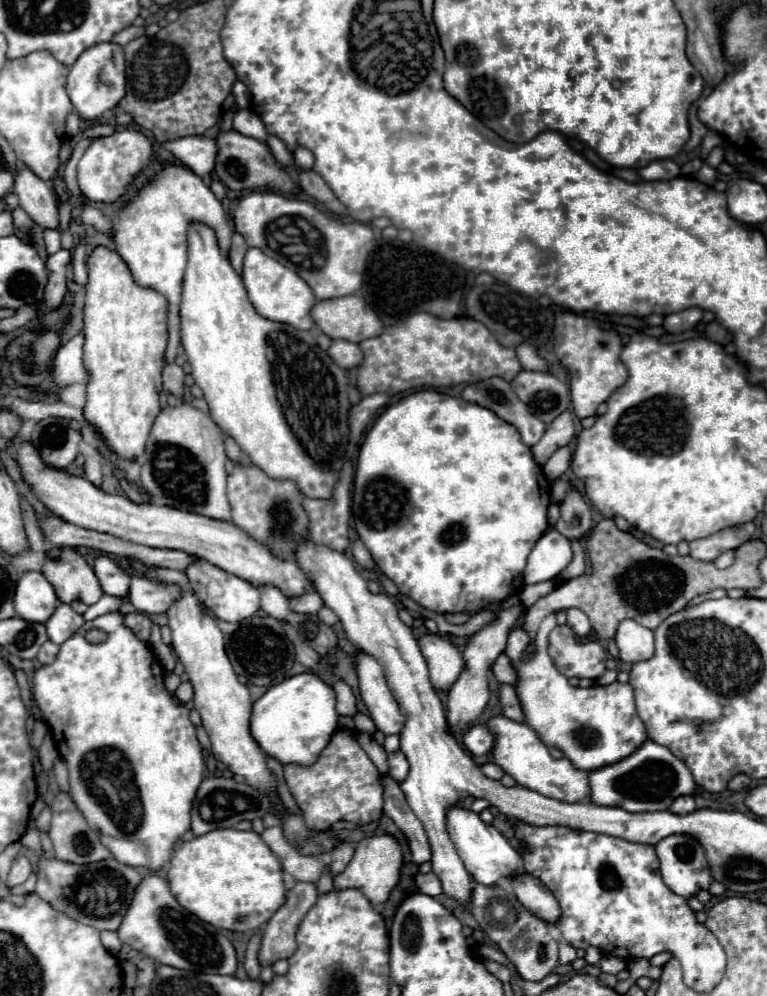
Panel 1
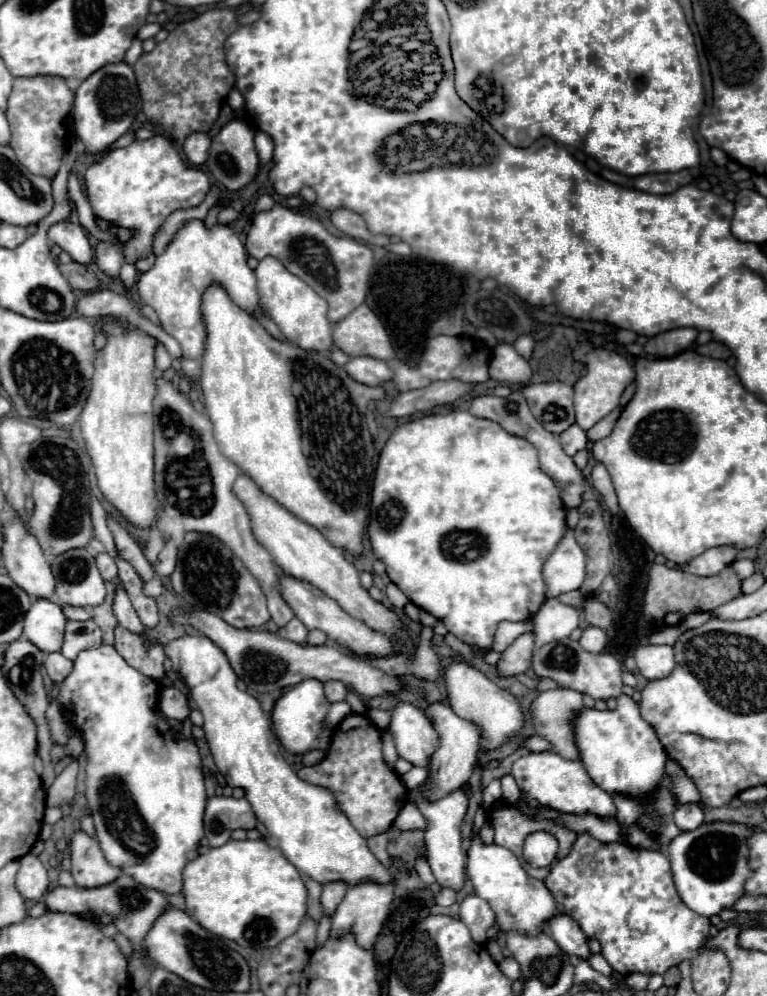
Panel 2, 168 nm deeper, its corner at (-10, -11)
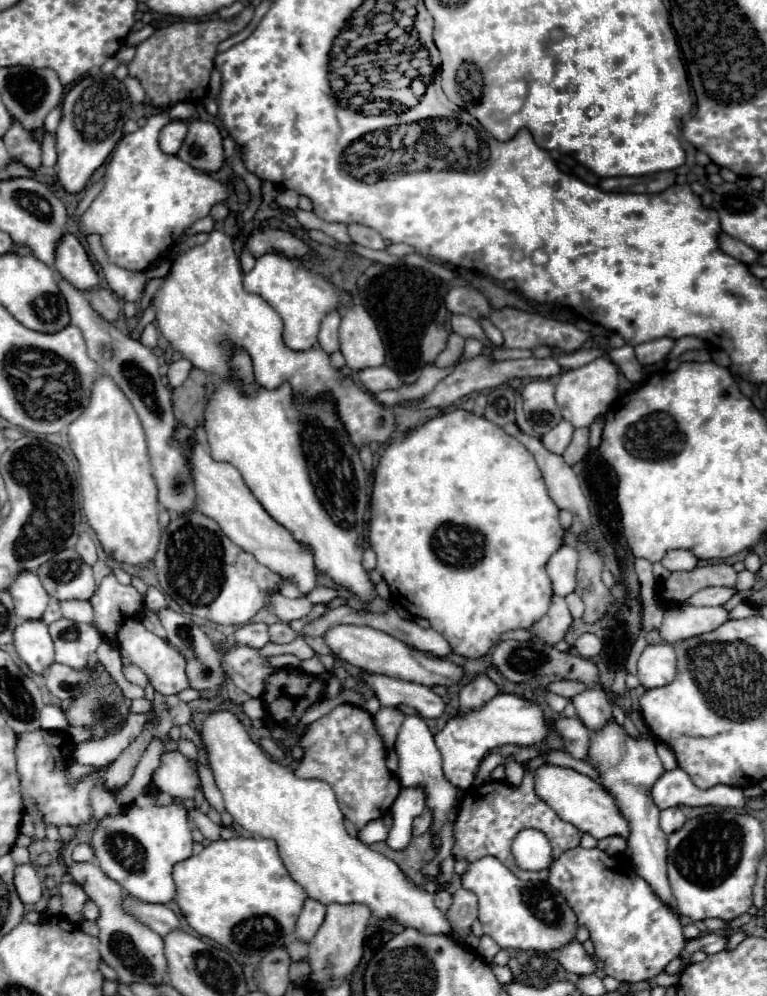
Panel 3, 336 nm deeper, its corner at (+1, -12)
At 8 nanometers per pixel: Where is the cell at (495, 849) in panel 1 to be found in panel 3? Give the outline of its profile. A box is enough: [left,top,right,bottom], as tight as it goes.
[462,857,576,951]

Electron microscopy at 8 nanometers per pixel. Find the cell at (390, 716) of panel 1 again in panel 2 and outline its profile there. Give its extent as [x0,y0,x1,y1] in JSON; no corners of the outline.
[389,702,439,768]

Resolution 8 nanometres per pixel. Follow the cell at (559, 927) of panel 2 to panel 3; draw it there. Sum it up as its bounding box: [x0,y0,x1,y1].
[558,941,596,975]

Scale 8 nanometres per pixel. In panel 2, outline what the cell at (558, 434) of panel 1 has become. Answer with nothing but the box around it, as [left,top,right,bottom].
[559,424,589,456]

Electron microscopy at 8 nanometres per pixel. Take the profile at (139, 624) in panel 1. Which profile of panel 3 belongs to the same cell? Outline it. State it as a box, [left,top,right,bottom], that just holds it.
[60,601,96,625]

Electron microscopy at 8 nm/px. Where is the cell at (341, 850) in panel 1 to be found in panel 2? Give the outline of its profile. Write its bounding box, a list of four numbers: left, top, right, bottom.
[321,882,347,914]

